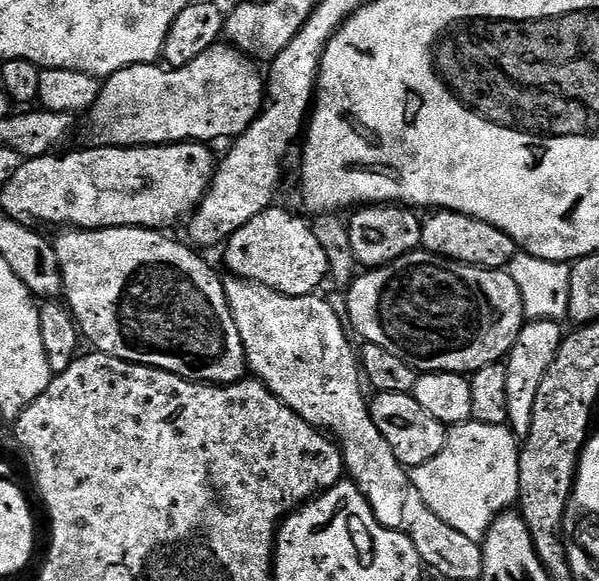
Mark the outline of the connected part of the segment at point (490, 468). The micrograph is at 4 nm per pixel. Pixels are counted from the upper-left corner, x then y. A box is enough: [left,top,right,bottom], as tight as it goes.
[411,437,519,542]

